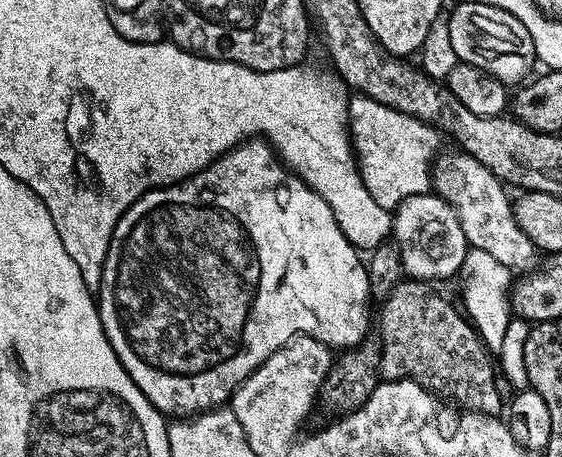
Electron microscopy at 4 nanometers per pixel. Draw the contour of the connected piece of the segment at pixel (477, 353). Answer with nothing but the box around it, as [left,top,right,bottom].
[378,278,505,416]

